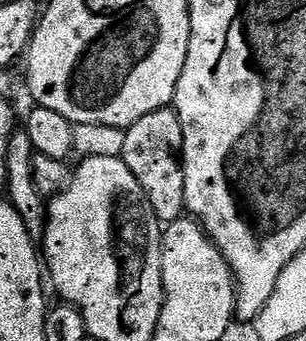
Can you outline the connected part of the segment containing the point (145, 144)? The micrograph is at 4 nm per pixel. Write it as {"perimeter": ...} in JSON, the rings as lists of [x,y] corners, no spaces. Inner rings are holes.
{"perimeter":[[[173,107],[144,114],[144,118],[140,118],[140,122],[125,129],[125,133],[122,161],[126,163],[128,170],[132,170],[132,174],[136,174],[136,182],[140,182],[150,209],[159,224],[165,226],[183,219],[186,212],[184,170],[182,169],[184,130]]]}

